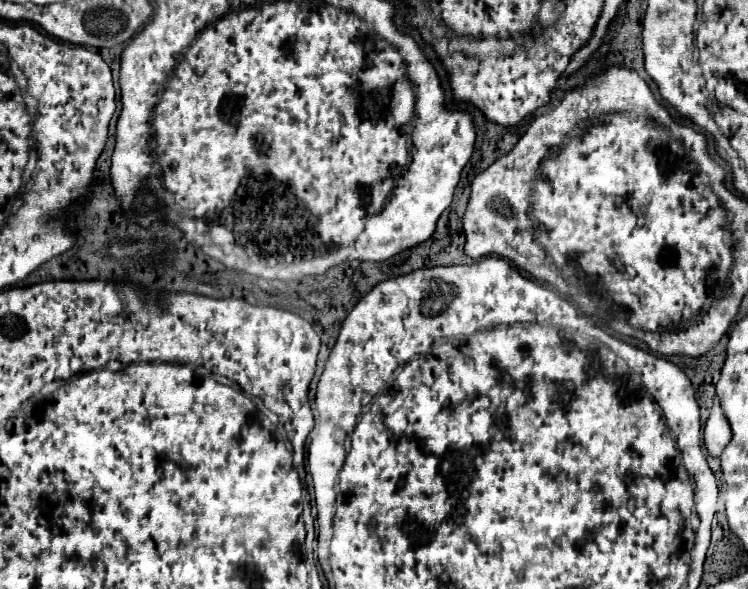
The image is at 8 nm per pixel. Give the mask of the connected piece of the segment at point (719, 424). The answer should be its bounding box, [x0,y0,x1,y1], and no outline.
[704,400,732,458]

